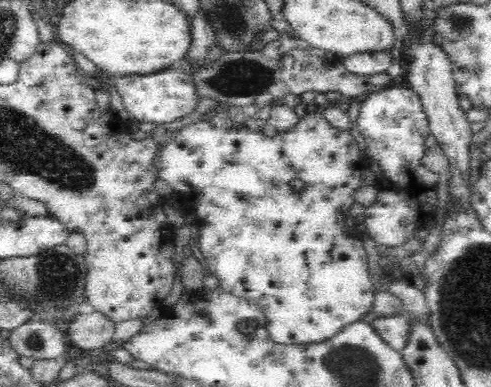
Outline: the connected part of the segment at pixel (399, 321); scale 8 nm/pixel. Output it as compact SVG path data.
M405 313L391 317L378 317L371 325L395 351L401 352L411 337L411 321Z

